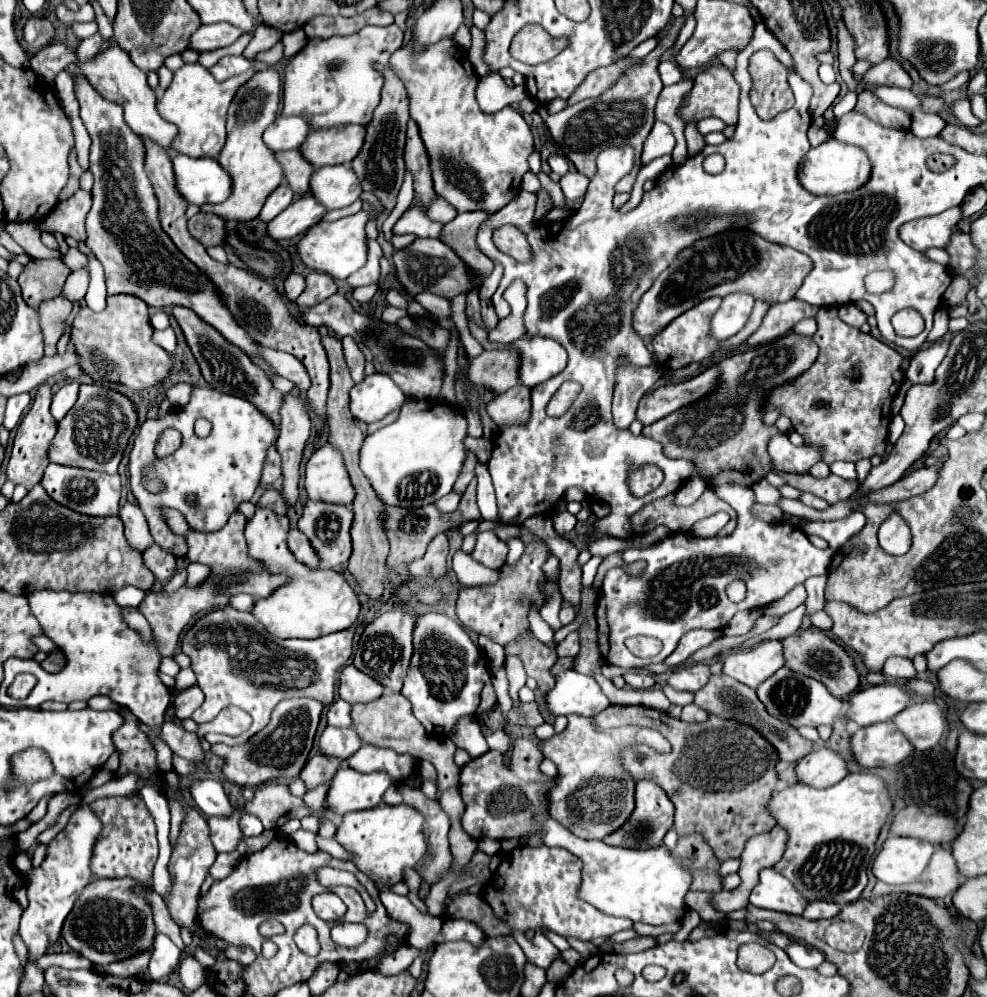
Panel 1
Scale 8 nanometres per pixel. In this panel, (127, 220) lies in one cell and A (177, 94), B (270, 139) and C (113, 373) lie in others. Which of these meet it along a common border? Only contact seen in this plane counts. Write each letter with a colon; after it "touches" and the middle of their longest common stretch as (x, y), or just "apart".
A: apart
B: apart
C: touches (135, 296)

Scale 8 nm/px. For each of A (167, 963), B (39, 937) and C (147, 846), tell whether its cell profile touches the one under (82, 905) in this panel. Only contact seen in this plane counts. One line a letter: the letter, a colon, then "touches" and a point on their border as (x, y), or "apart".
A: touches (152, 940)
B: touches (74, 906)
C: touches (118, 878)

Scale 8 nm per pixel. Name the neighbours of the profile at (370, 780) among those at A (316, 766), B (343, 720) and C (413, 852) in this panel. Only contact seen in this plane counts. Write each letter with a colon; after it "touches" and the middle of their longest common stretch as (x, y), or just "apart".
A: touches (334, 774)
B: apart
C: touches (363, 809)

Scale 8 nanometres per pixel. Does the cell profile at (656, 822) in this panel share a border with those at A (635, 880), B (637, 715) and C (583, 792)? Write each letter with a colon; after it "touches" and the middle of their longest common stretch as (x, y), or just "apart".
A: touches (629, 848)
B: touches (665, 794)
C: touches (629, 817)

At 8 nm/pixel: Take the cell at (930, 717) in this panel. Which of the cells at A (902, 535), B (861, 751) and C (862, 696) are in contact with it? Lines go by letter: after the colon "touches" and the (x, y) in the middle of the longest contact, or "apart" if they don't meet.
A: apart
B: touches (903, 734)
C: touches (901, 710)

